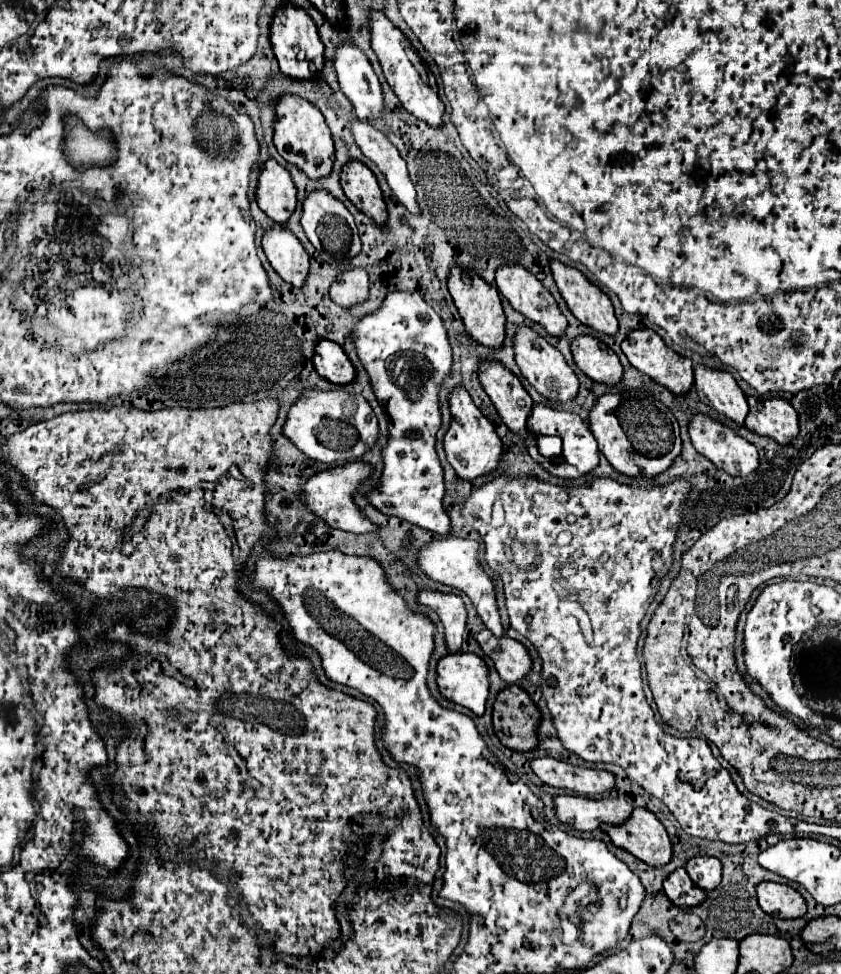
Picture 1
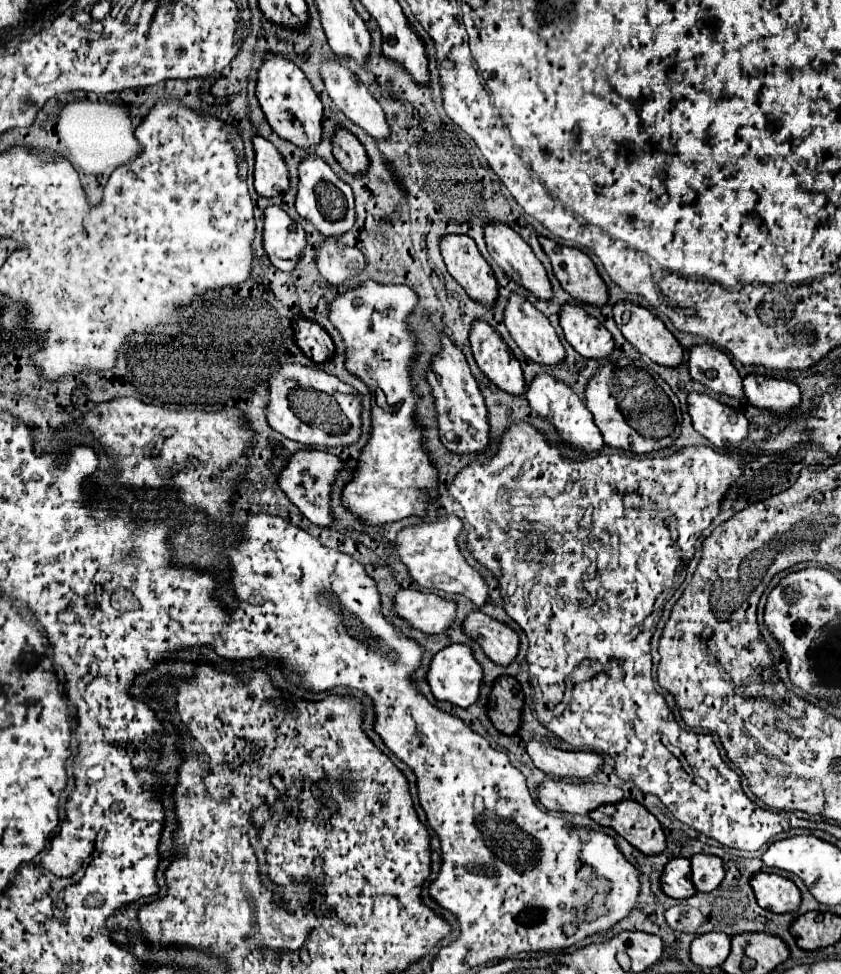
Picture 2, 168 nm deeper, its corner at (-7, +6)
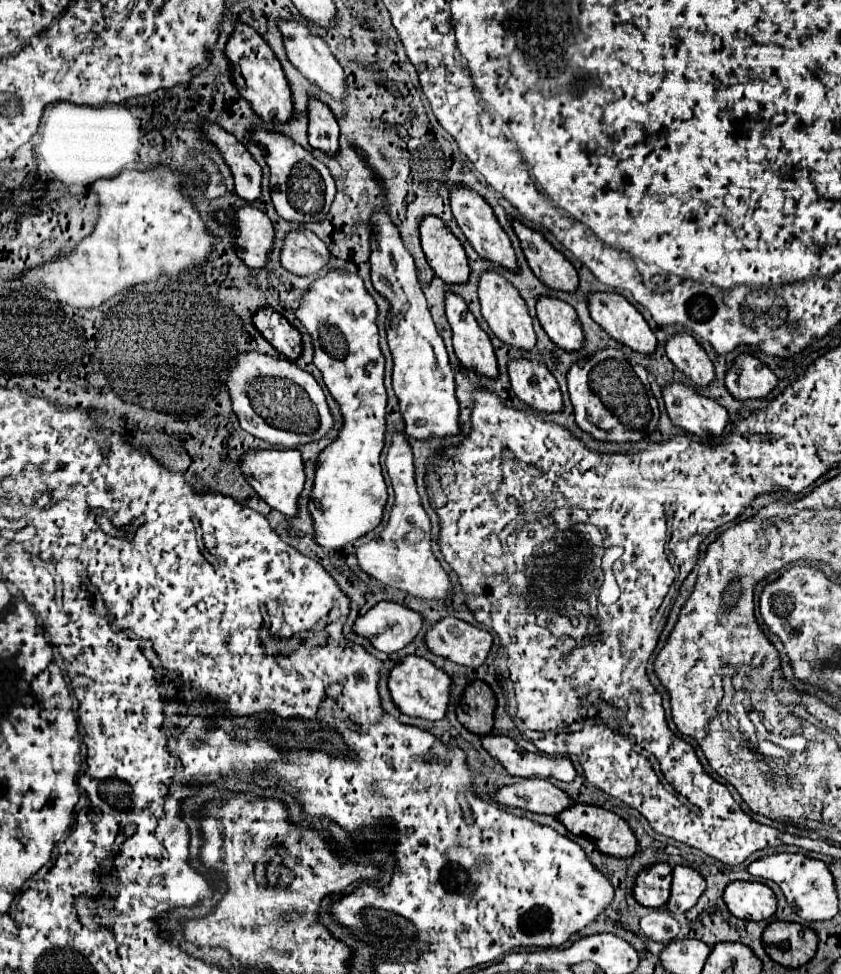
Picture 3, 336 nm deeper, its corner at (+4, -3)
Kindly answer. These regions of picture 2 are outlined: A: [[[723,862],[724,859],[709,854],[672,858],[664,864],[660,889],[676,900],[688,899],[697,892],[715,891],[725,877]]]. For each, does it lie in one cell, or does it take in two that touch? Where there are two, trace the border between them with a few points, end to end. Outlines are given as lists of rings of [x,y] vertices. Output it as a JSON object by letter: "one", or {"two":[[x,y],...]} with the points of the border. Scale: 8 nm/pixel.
{"A":{"two":[[689,858],[691,883],[697,891]]}}

